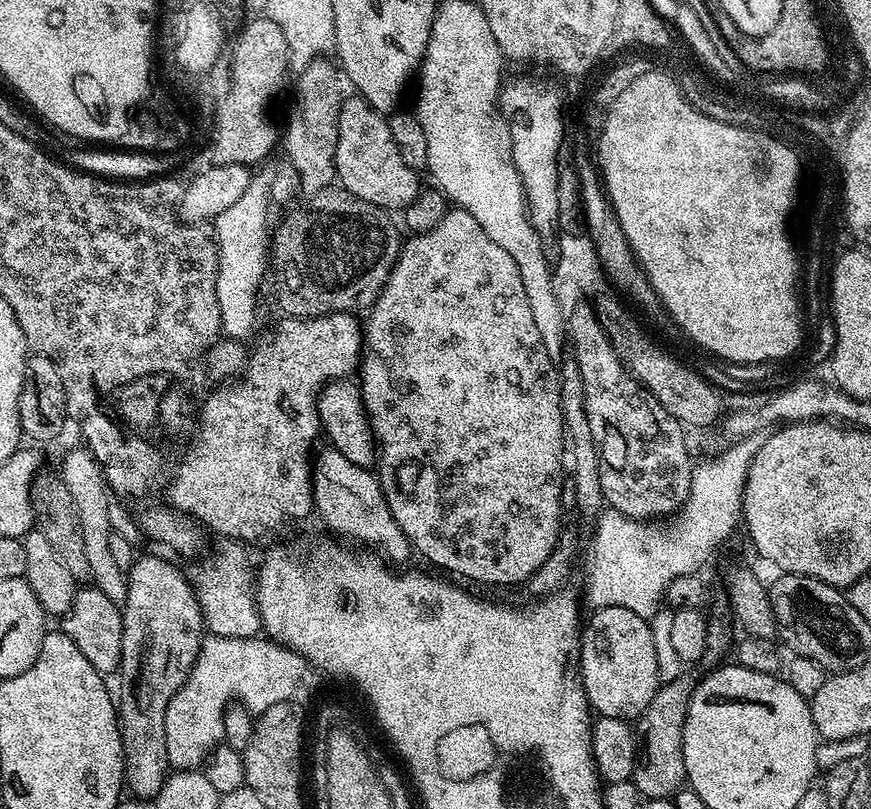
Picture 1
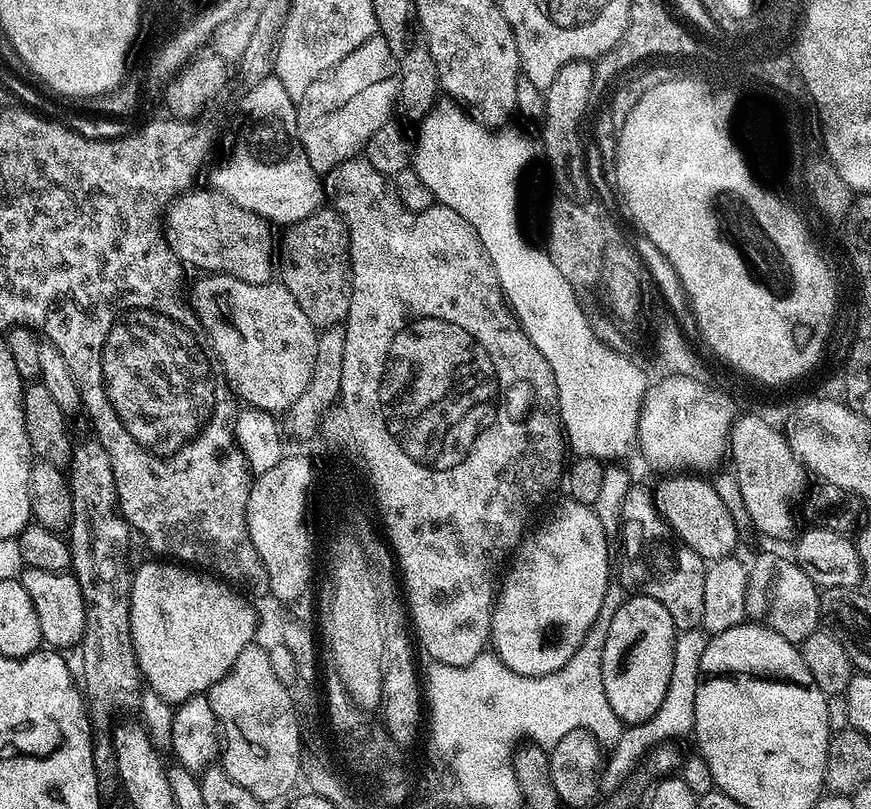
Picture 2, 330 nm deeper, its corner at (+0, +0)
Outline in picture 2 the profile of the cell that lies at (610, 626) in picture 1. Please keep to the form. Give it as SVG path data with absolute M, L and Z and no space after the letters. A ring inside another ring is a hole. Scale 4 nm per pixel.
M635 594L621 599L606 634L606 646L602 650L602 686L606 690L610 710L618 714L621 725L635 726L646 722L662 706L662 698L666 698L666 686L670 686L670 670L674 670L677 631L662 602L654 602L654 598Z

